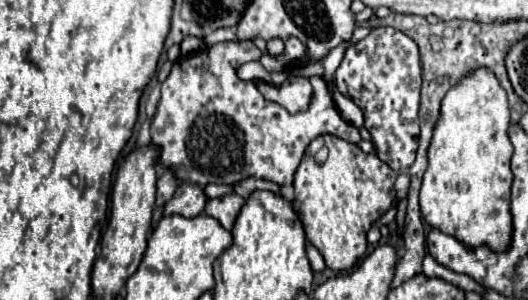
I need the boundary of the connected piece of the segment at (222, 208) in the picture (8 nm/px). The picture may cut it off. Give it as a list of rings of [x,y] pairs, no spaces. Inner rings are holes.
[[[230,193],[230,195],[218,197],[218,199],[210,199],[206,203],[204,213],[208,213],[214,219],[218,219],[222,223],[222,227],[230,231],[234,227],[234,221],[236,221],[236,217],[238,217],[238,213],[240,213],[244,203],[246,203],[246,199],[242,199],[236,193]]]

